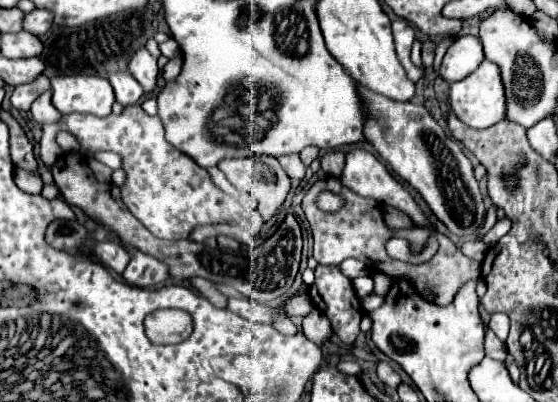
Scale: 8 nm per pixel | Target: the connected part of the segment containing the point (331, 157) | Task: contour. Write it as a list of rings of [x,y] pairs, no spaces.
[[[333,150],[333,152],[327,152],[321,156],[321,168],[327,176],[339,178],[343,166],[345,166],[345,154],[339,150]]]

